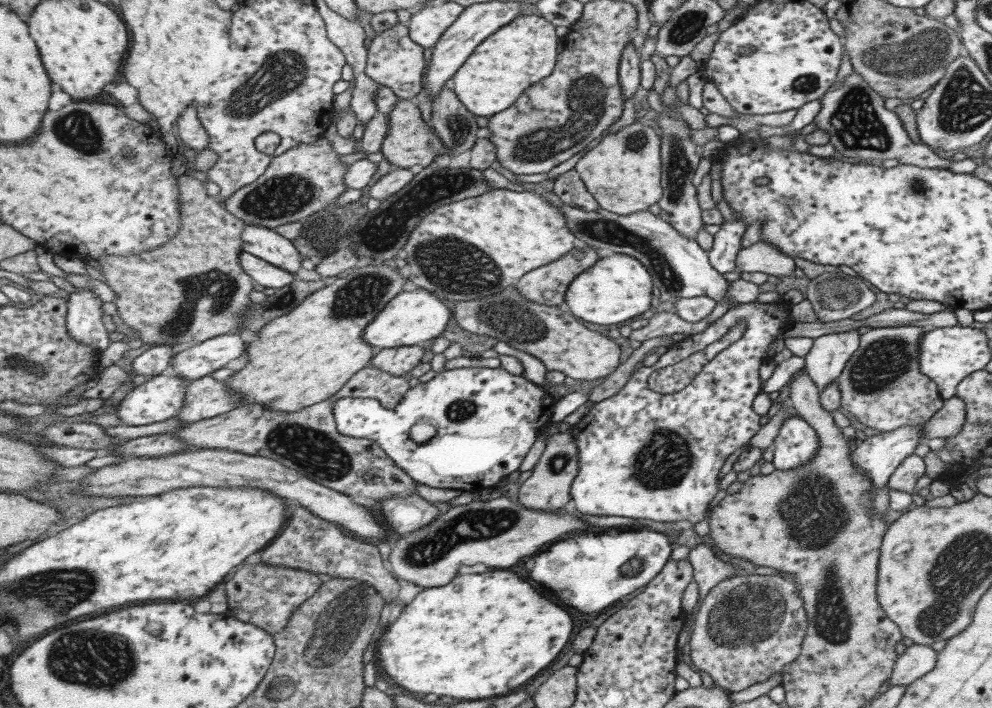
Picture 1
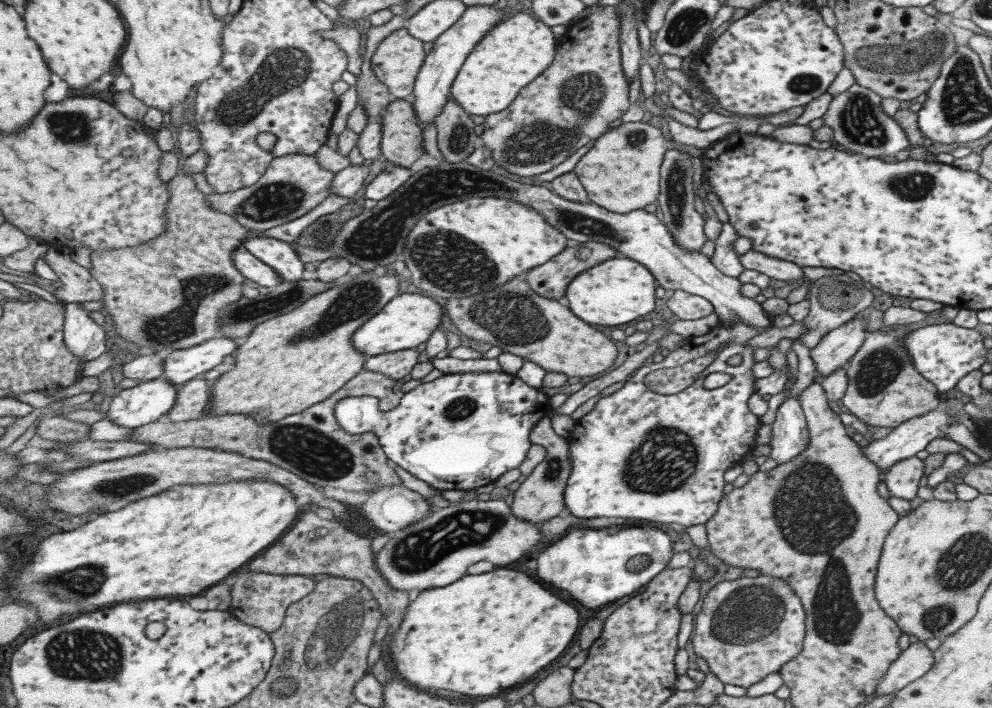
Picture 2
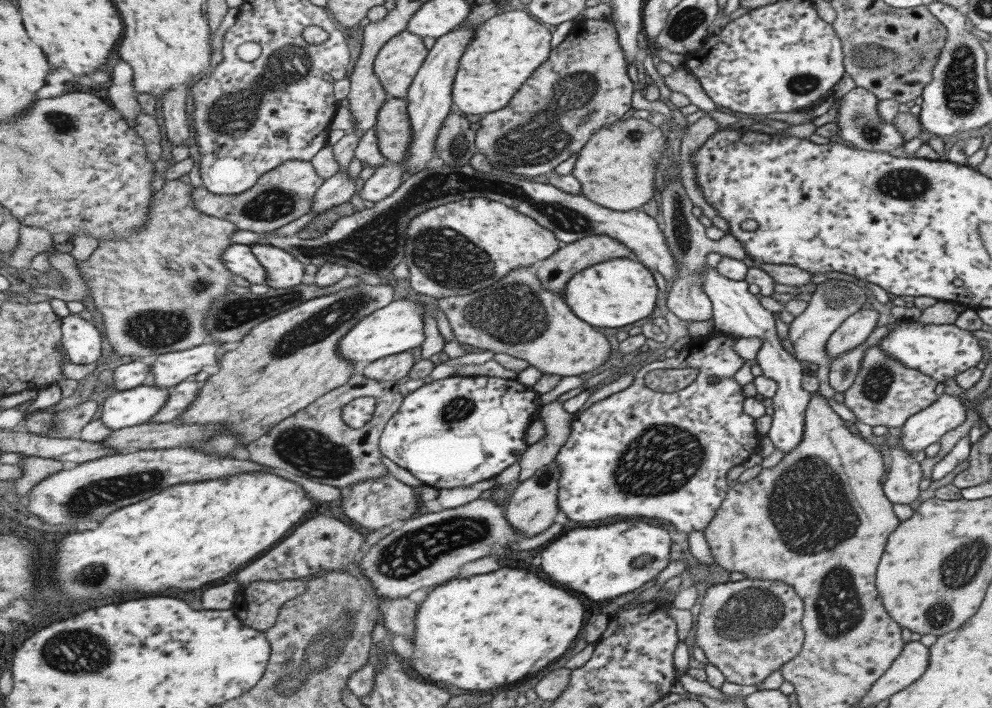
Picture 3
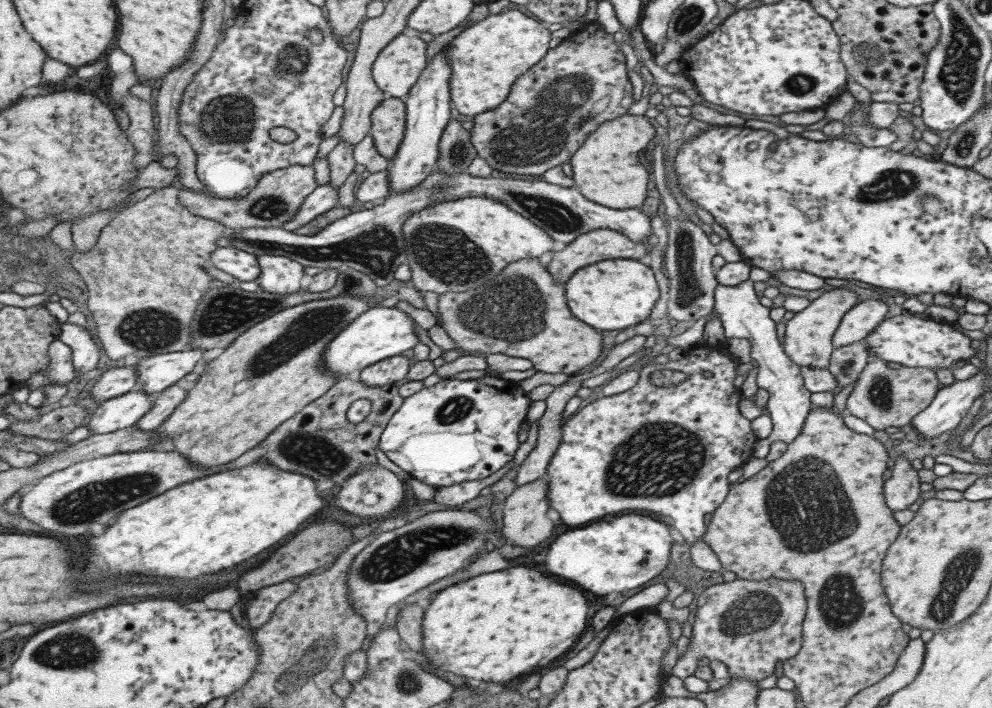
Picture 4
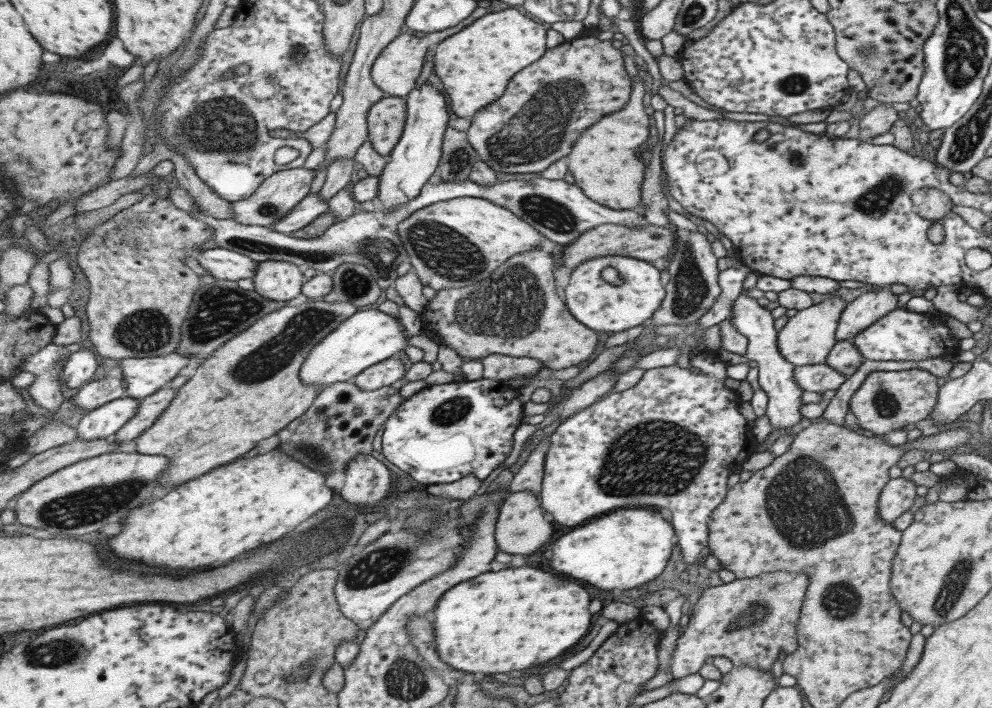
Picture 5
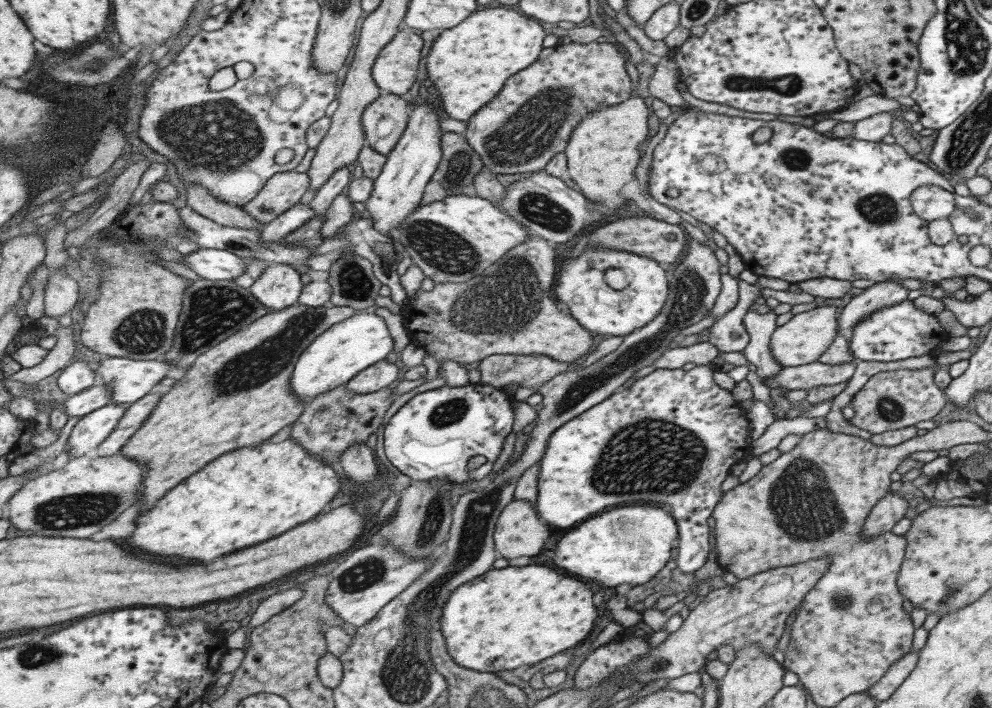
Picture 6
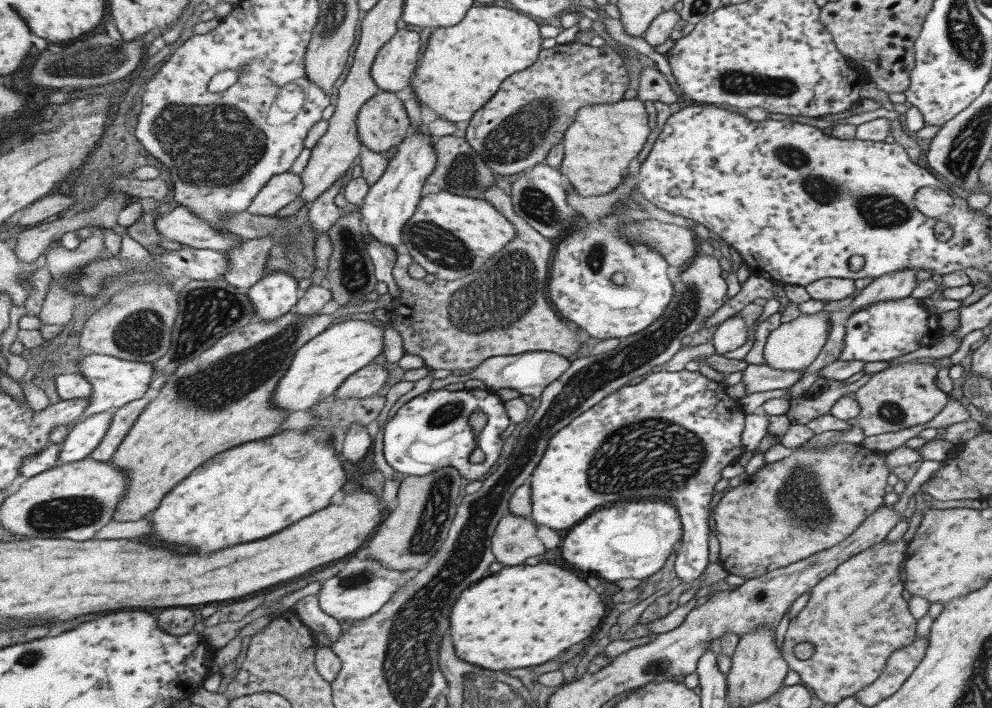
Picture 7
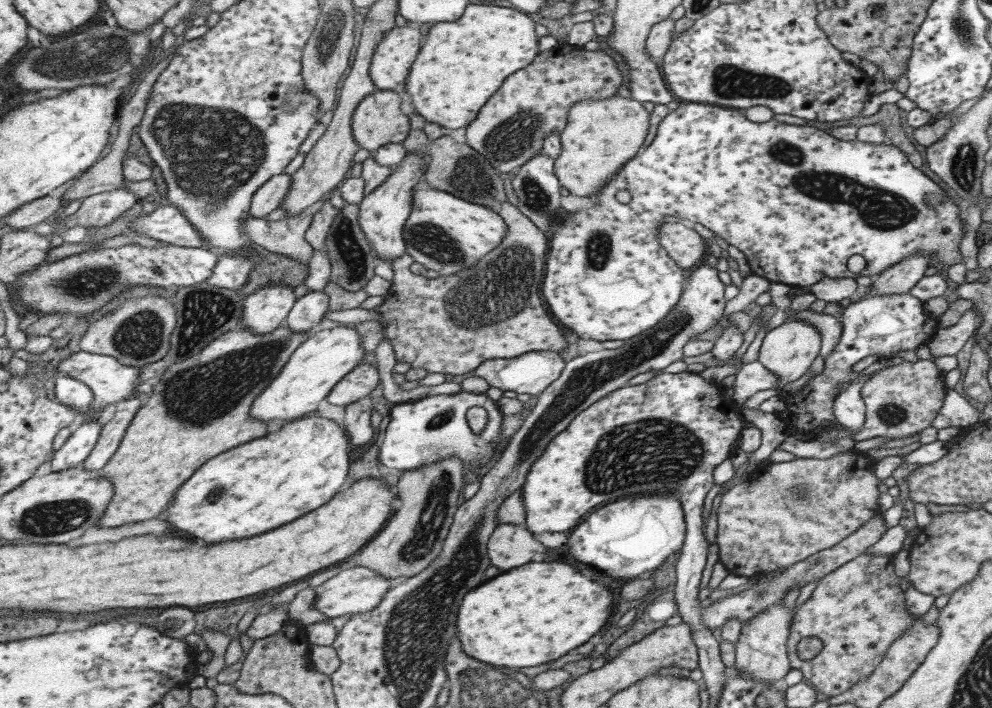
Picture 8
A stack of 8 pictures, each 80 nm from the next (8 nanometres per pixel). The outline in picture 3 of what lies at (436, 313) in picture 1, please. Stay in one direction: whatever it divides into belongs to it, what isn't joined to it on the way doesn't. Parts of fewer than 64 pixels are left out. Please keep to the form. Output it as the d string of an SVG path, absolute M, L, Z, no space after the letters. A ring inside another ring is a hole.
M392 300L387 306L374 310L357 322L351 330L348 330L338 342L338 353L353 364L356 362L370 363L379 357L383 358L420 346L424 339L426 311L430 311L430 306L424 306L417 300Z

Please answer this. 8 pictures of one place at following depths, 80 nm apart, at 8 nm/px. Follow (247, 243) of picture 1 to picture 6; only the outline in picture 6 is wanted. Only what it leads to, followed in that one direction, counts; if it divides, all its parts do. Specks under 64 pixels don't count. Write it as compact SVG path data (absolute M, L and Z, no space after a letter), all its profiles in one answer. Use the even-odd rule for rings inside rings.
M268 263L250 289L253 296L268 308L268 312L278 311L293 305L300 296L301 280L295 268L283 263Z

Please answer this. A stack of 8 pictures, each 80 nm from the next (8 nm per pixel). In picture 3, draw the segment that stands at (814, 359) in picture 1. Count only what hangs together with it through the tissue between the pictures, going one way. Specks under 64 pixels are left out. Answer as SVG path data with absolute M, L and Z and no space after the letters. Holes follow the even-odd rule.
M859 309L850 314L825 341L826 356L833 360L863 344L875 328L877 317L877 311L873 309Z

